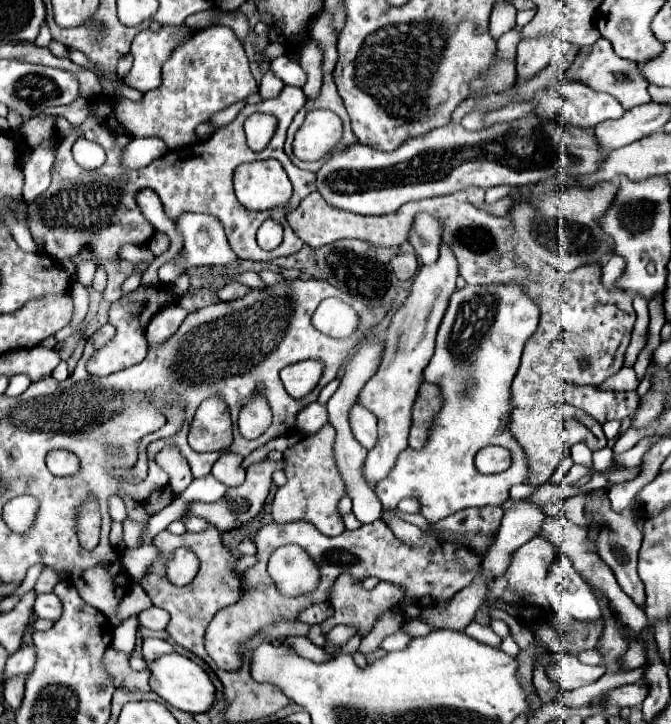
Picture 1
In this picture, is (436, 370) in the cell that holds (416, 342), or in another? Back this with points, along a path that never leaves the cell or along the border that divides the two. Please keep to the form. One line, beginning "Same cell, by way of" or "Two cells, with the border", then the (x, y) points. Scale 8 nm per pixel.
Two cells, with the border (424, 381), (424, 368), (430, 363), (434, 355), (437, 333), (442, 323), (442, 318), (447, 313), (452, 294), (455, 294), (457, 289)

